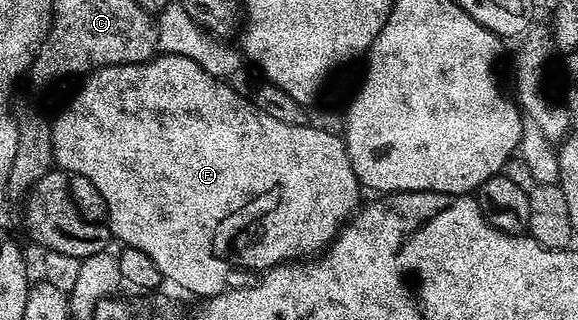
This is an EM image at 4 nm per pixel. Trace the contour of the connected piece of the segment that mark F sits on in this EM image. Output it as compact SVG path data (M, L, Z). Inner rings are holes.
M168 53L155 55L152 60L145 60L143 64L113 64L112 66L104 66L103 68L95 68L81 81L82 84L78 88L78 93L71 98L70 104L66 104L58 112L58 117L53 117L51 123L51 138L52 146L54 147L54 161L59 169L65 170L67 173L79 172L86 180L91 180L94 183L96 191L102 195L102 200L106 203L106 216L108 227L115 241L119 240L118 244L128 247L136 247L143 251L159 268L163 281L175 284L178 288L183 288L186 292L195 292L198 298L215 296L218 292L226 291L228 281L226 275L230 272L230 264L239 264L242 268L262 268L261 270L269 270L277 268L279 264L297 261L299 258L310 258L315 254L321 253L323 249L329 245L330 241L338 235L339 228L349 221L359 207L360 199L358 200L358 192L360 193L360 185L356 174L352 170L352 162L348 162L348 154L346 153L346 141L342 136L333 136L330 133L325 133L324 130L314 130L306 125L289 124L288 122L280 122L277 118L268 118L268 114L264 114L264 110L257 108L253 99L241 96L234 88L229 88L225 79L218 79L212 74L202 69L201 65L193 61L192 58L181 56L180 54Z

